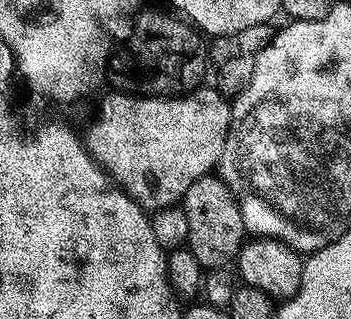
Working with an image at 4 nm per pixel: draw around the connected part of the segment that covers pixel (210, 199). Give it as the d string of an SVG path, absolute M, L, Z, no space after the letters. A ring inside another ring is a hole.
M208 175L193 182L189 191L185 191L181 208L185 223L188 224L186 248L191 250L191 254L197 259L197 263L203 265L204 270L224 268L238 258L239 250L245 244L243 220L230 190L218 176Z

